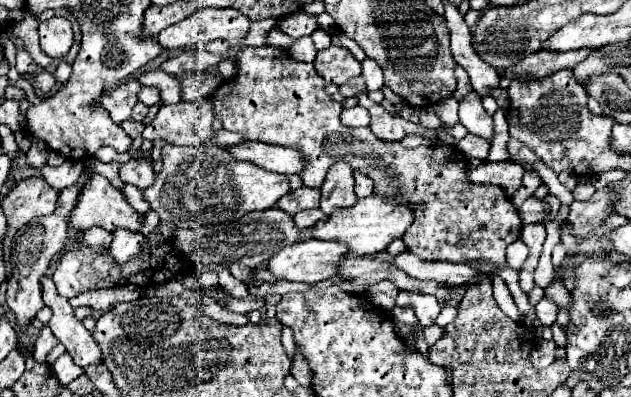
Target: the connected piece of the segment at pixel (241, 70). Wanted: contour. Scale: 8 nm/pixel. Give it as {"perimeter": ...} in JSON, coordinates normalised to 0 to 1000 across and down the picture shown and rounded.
{"perimeter":[[[415,113],[415,118],[390,118],[374,139],[374,194],[355,204],[336,239],[339,290],[352,300],[358,330],[380,335],[387,350],[450,365],[463,375],[475,375],[488,395],[488,426],[482,426],[479,451],[485,471],[507,471],[513,461],[517,431],[529,411],[529,401],[542,401],[558,416],[558,426],[577,426],[593,456],[593,486],[602,496],[647,496],[659,526],[659,557],[640,592],[640,612],[650,637],[672,647],[678,657],[773,657],[780,668],[802,668],[802,622],[824,597],[827,552],[818,521],[808,511],[796,471],[789,466],[751,466],[739,456],[739,401],[723,370],[710,370],[694,360],[691,370],[656,370],[643,375],[637,360],[615,360],[593,345],[593,335],[580,320],[558,325],[542,315],[539,285],[542,264],[526,254],[513,229],[513,204],[501,184],[494,159],[466,154],[453,123]]]}

